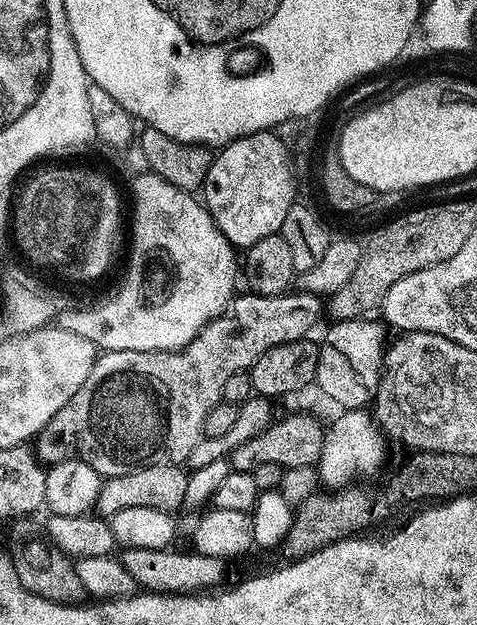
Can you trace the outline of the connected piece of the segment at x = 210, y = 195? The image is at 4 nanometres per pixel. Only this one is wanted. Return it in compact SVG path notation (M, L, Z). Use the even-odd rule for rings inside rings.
M264 131L231 141L212 156L209 175L201 190L201 200L217 223L221 235L225 235L225 239L229 239L236 250L246 251L253 243L257 243L257 239L265 239L265 235L280 232L285 223L285 215L289 215L289 207L296 204L292 175L286 170L287 157L281 155L287 146L278 132Z

